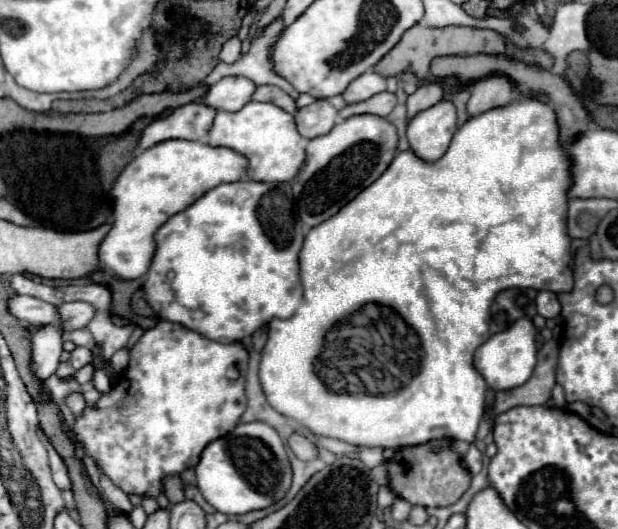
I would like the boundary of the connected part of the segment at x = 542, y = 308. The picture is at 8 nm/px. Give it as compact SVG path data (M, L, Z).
M539 291L535 305L537 305L537 313L543 315L545 319L553 319L561 311L561 305L559 305L557 295L553 291Z

